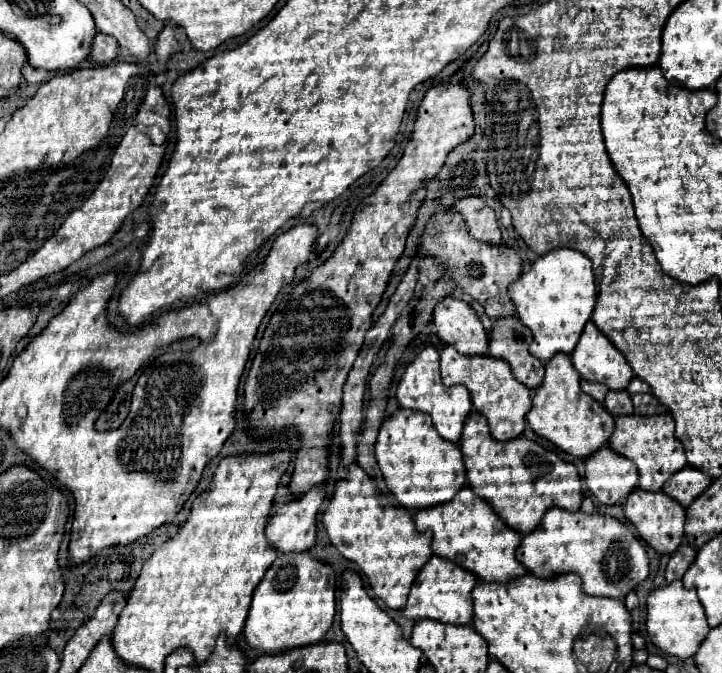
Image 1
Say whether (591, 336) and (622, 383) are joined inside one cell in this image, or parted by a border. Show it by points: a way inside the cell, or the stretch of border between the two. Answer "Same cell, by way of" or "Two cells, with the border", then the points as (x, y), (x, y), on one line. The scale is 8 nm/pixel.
Same cell, by way of (608, 368)

